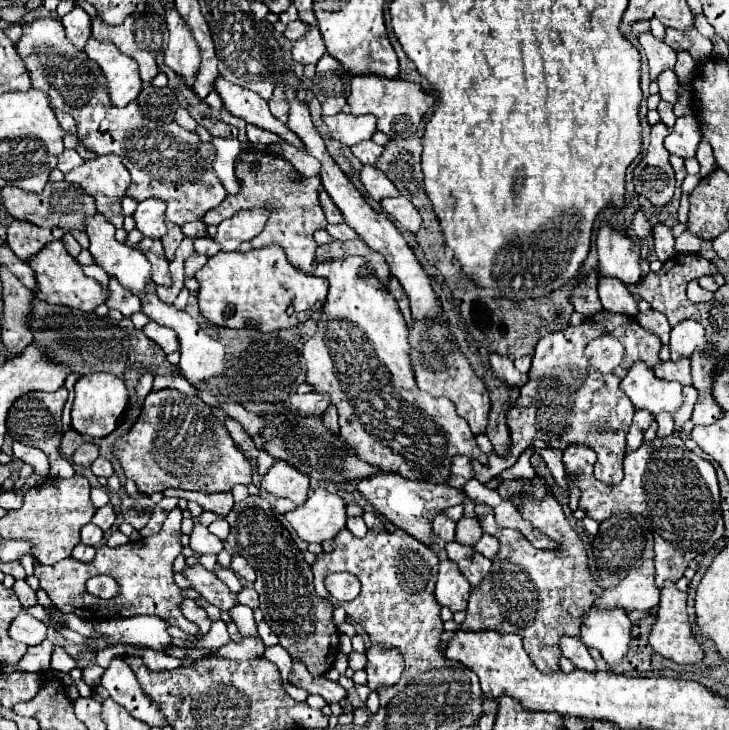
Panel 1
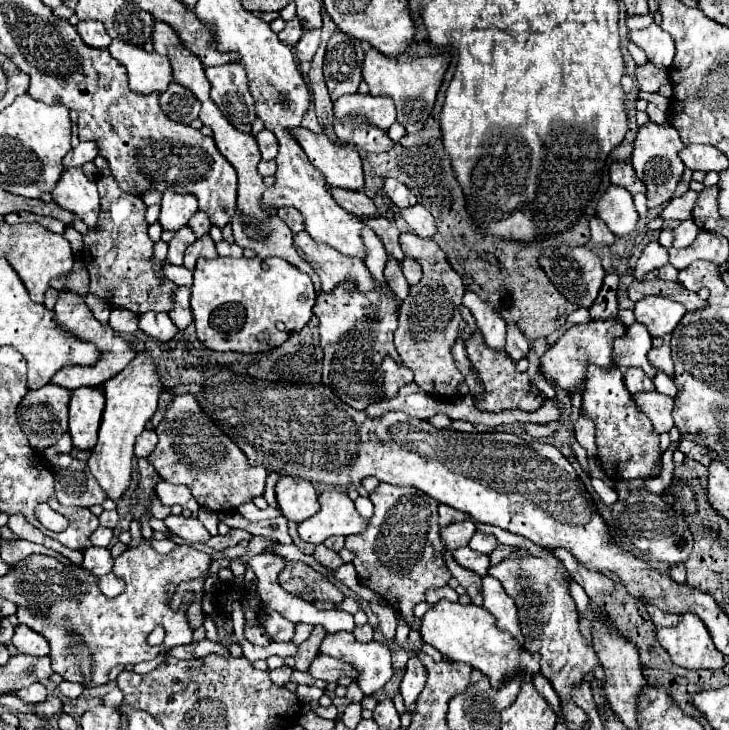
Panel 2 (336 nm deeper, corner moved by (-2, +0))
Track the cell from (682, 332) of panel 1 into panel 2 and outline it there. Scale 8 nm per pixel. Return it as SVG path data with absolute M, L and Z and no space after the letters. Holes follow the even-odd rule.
M651 296L651 298L639 300L633 312L635 312L635 320L645 324L651 336L665 338L673 332L673 328L679 324L679 320L687 310L683 308L683 304L673 302L669 298Z

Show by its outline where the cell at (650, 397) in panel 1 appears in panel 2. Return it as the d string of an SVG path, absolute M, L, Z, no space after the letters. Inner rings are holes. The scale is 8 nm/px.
M633 322L631 326L627 326L625 332L627 332L625 338L617 338L613 342L613 360L615 360L615 364L621 366L621 368L629 368L629 366L643 368L643 372L649 378L653 378L657 370L647 360L647 352L651 350L649 330L643 324Z

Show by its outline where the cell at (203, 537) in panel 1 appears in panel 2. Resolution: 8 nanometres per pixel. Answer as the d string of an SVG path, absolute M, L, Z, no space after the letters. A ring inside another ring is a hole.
M169 514L163 522L165 522L165 526L169 528L171 534L183 538L187 544L205 544L211 538L209 532L205 530L205 526L193 516L183 516L183 514L173 516L173 514Z

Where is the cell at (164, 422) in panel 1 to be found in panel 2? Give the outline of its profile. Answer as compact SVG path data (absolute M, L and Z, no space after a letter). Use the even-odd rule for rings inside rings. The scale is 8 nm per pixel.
M191 394L175 396L171 400L165 420L155 432L159 442L147 460L163 480L187 486L201 506L211 508L213 512L231 512L263 494L267 470L263 466L251 466L241 450L235 448L235 444L205 416Z

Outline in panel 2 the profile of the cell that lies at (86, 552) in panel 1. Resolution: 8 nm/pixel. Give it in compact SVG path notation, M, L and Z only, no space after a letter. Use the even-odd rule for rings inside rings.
M91 546L87 548L85 552L85 562L83 566L97 574L97 576L103 576L103 574L109 574L113 570L113 558L109 554L109 548L97 548L97 546Z

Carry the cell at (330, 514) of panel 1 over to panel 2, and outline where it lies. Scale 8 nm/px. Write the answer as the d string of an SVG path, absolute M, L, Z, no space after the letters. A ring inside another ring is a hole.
M323 490L319 494L319 504L319 512L299 524L299 536L305 542L321 544L329 536L361 534L367 528L367 520L361 518L353 500L343 490Z

